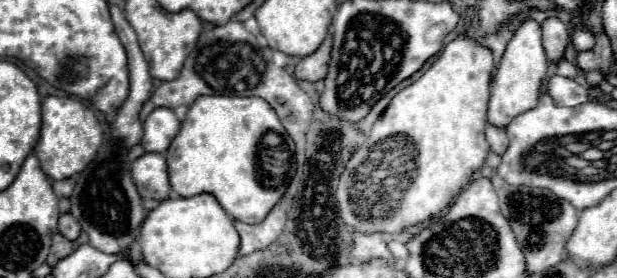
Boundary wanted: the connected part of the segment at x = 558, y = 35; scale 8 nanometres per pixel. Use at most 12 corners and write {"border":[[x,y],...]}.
{"border":[[557,17],[541,23],[547,57],[557,63],[569,43],[569,29]]}

